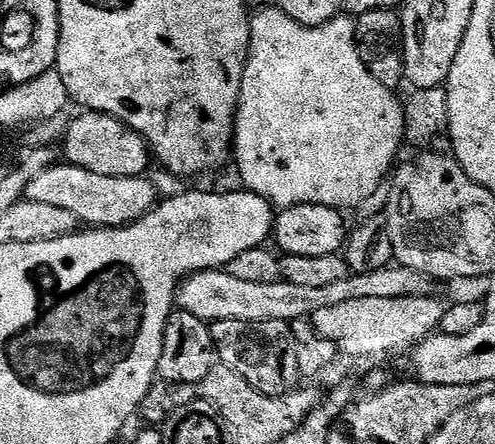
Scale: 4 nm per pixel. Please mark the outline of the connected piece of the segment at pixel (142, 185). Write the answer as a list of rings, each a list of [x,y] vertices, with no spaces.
[[[60,162],[37,171],[32,177],[34,178],[30,178],[24,187],[27,201],[63,208],[74,215],[77,221],[98,228],[135,222],[158,202],[156,188],[146,176],[108,177],[90,172],[83,166]]]

